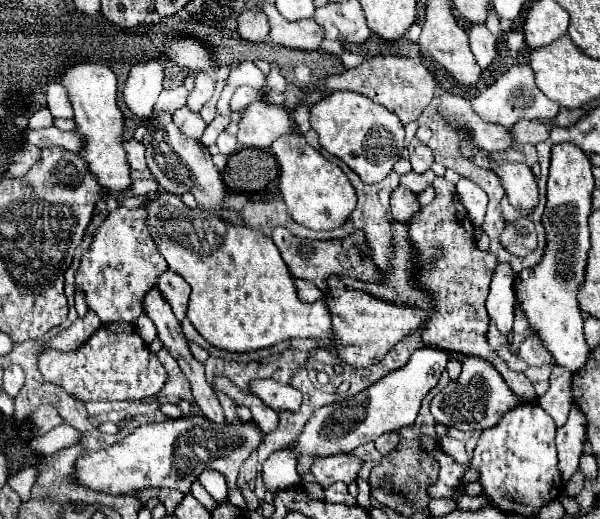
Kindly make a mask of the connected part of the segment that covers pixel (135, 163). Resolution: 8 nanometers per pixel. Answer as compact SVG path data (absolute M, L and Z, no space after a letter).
M136 139L124 141L122 145L124 145L124 149L126 149L126 159L128 159L128 165L130 165L130 169L136 169L136 171L142 171L142 169L146 169L144 145L142 145L142 143L138 143Z

